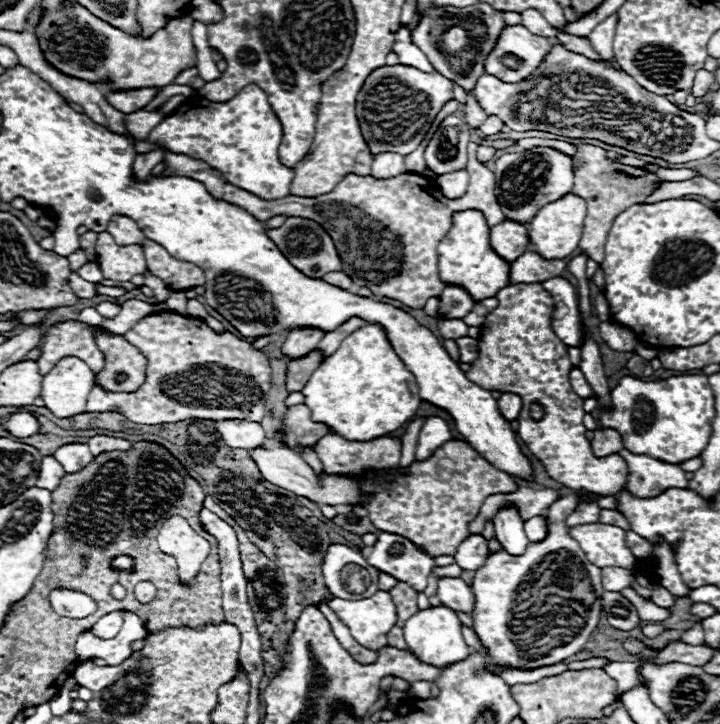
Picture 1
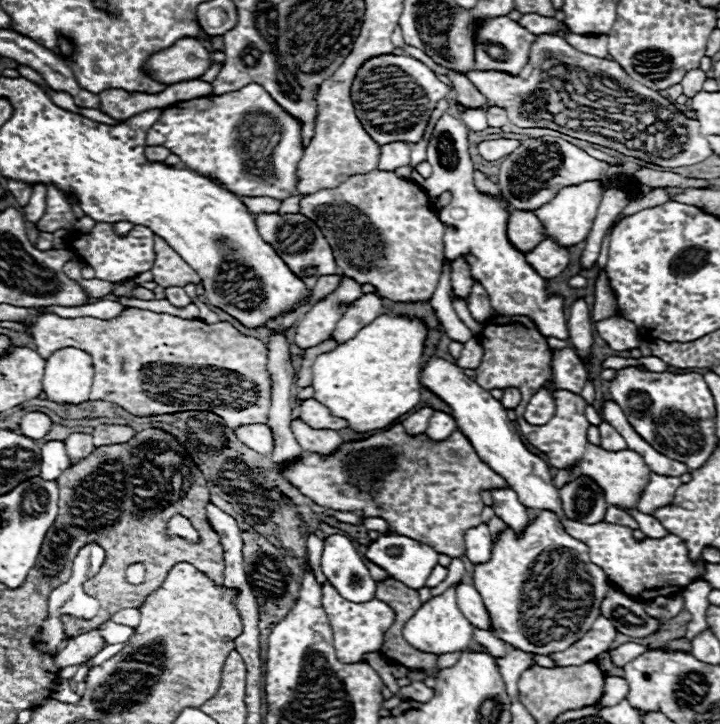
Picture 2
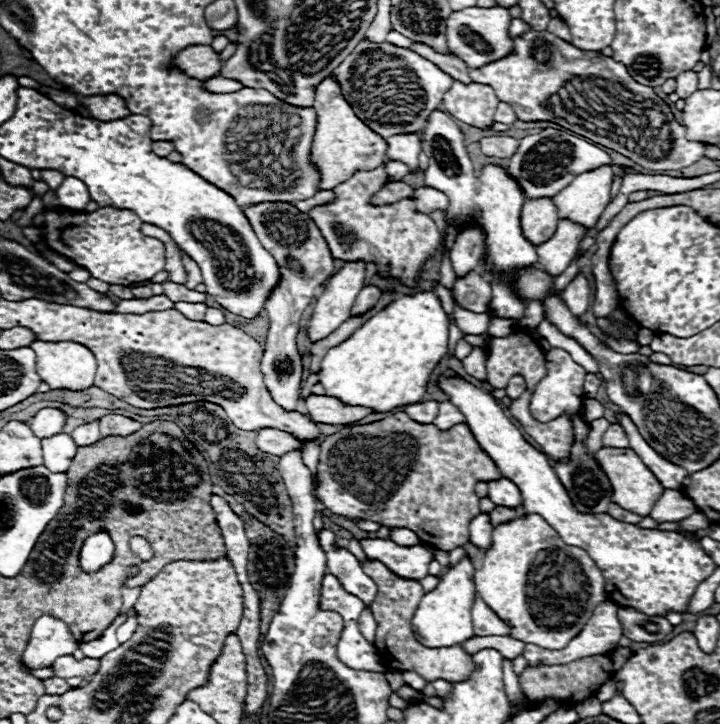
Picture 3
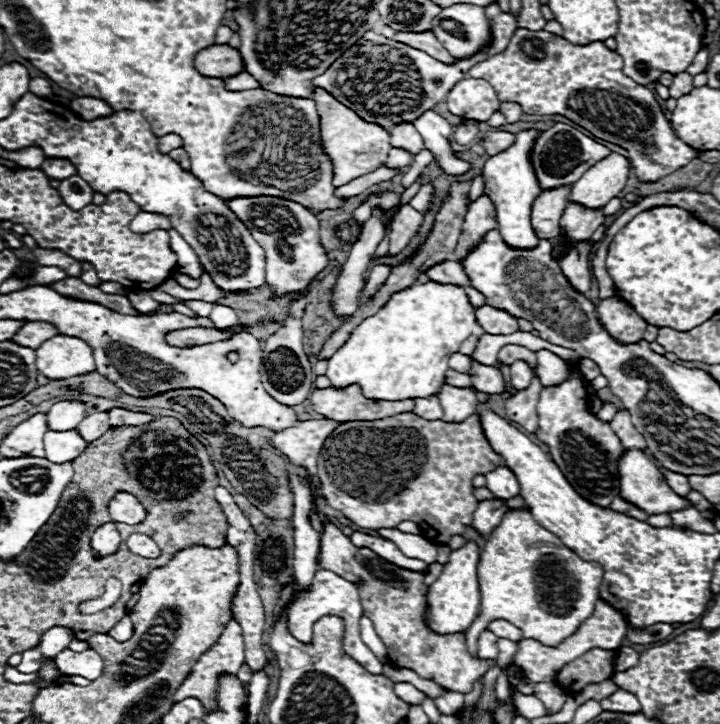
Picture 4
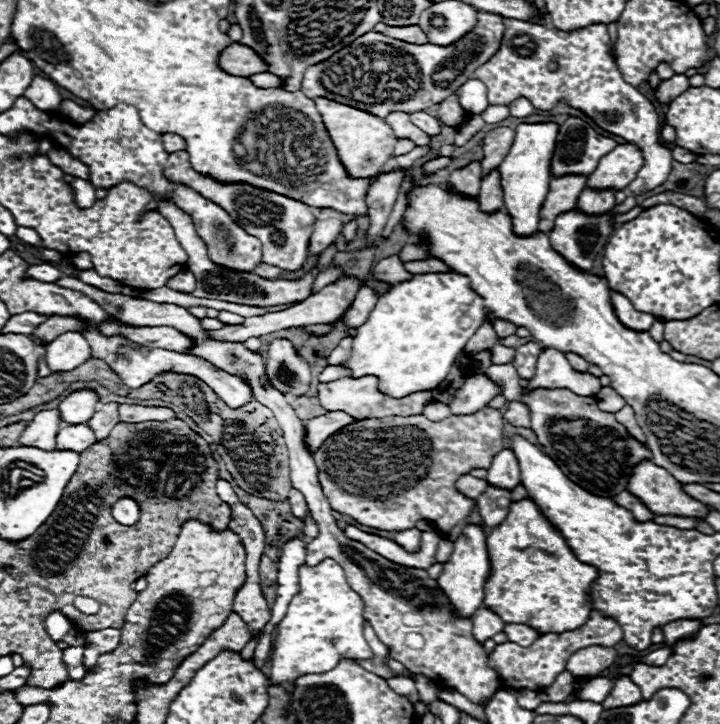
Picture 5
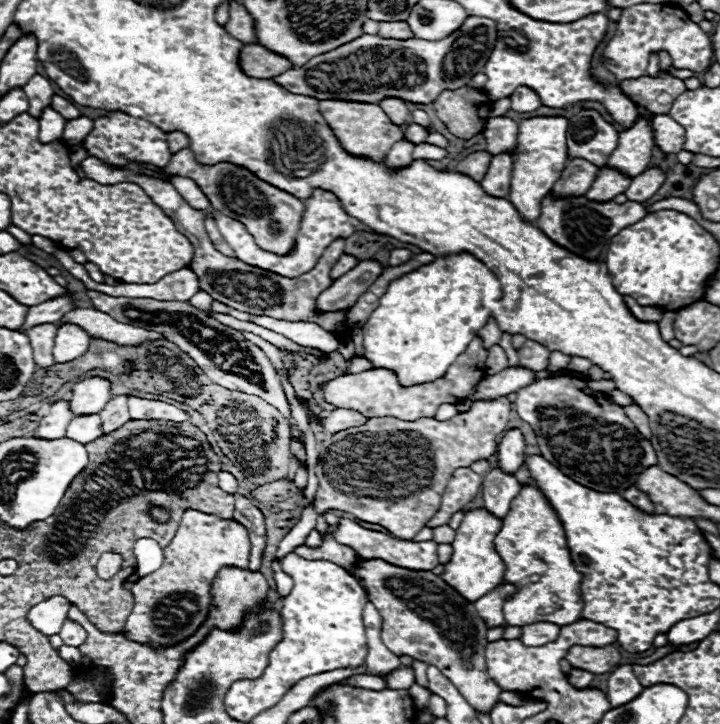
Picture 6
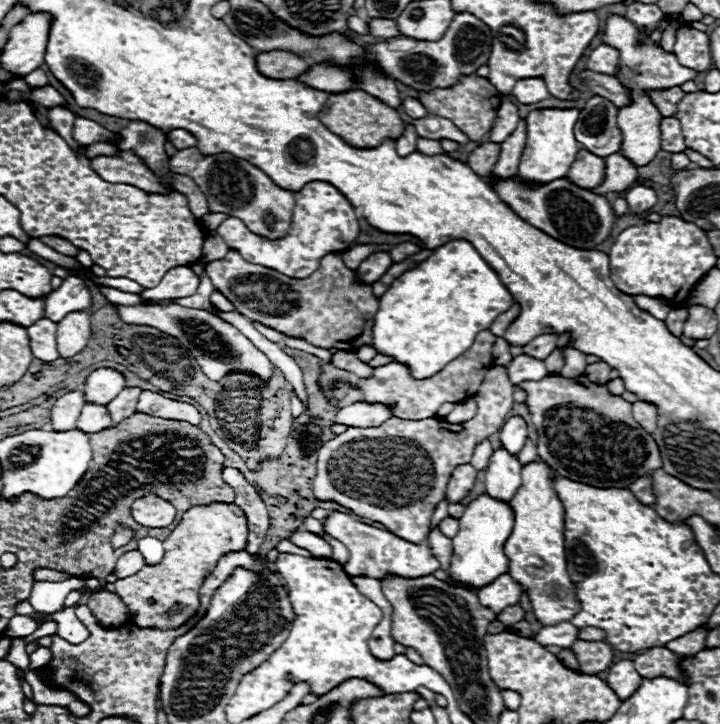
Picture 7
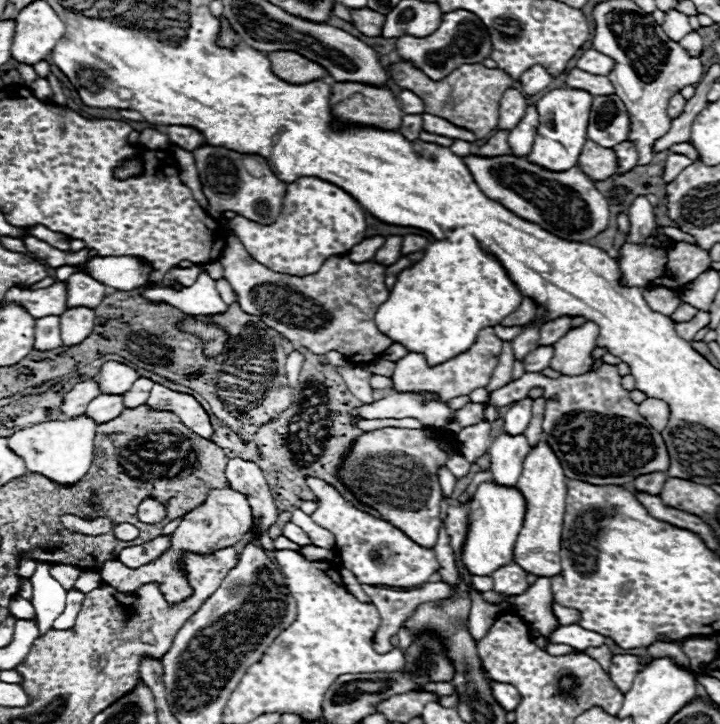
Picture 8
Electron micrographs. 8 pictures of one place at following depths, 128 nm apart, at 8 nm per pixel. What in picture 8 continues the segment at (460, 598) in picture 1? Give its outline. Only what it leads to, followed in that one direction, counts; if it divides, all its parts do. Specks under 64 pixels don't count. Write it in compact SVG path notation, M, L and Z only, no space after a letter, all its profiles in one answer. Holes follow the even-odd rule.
M566 624L566 626L558 626L550 634L550 642L552 644L568 644L576 650L586 650L588 646L602 646L606 642L606 636L586 630L578 624Z

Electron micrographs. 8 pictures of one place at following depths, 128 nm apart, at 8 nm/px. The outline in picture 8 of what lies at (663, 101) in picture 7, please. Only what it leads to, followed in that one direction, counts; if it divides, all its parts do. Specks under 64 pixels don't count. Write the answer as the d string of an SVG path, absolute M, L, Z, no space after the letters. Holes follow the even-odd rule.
M674 94L670 98L670 102L668 102L668 116L678 118L682 114L682 110L684 110L684 104L686 104L686 100L680 94Z

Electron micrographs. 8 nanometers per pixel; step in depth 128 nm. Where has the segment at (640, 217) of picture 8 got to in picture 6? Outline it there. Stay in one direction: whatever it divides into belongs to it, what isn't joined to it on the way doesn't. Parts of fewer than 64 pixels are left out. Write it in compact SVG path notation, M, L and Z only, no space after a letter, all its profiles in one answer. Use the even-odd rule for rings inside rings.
M658 166L646 168L642 174L632 178L632 182L624 194L628 196L628 200L644 202L658 192L658 188L662 186L662 180L666 180L666 172L662 172Z

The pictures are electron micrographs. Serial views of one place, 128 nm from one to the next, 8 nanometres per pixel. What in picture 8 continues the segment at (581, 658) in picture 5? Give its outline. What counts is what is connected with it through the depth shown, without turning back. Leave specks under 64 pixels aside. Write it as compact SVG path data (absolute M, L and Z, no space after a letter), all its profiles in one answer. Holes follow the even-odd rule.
M598 646L598 648L586 648L584 654L592 656L604 670L610 668L610 660L612 660L612 652L608 646Z

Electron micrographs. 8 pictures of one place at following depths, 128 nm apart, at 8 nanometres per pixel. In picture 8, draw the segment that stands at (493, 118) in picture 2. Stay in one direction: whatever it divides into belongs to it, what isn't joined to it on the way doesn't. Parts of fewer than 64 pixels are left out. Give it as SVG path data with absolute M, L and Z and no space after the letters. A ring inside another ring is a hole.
M534 66L520 76L520 90L532 96L542 92L550 82L552 82L552 76L542 66Z

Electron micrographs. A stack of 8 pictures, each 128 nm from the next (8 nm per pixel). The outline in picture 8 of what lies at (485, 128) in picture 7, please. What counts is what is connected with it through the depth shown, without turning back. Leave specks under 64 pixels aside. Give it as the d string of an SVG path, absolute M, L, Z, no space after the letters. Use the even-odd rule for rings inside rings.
M396 62L396 66L392 66L390 72L392 72L392 80L400 88L406 88L422 98L428 114L440 116L460 128L466 128L476 138L486 138L490 134L490 130L496 128L498 102L500 102L504 90L518 86L508 76L504 76L500 70L490 70L490 68L484 68L482 64L464 64L462 68L450 72L450 76L446 76L446 80L440 80L440 82L434 82L434 80L422 76L422 72L418 72L408 62Z

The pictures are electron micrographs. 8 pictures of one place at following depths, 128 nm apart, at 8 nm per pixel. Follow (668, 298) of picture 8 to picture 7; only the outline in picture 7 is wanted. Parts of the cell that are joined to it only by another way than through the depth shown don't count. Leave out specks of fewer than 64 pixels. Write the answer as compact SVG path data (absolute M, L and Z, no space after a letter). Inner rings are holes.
M634 296L636 304L640 310L646 310L648 314L654 314L654 318L666 320L668 312L670 312L670 304L662 298L652 298L652 296Z

